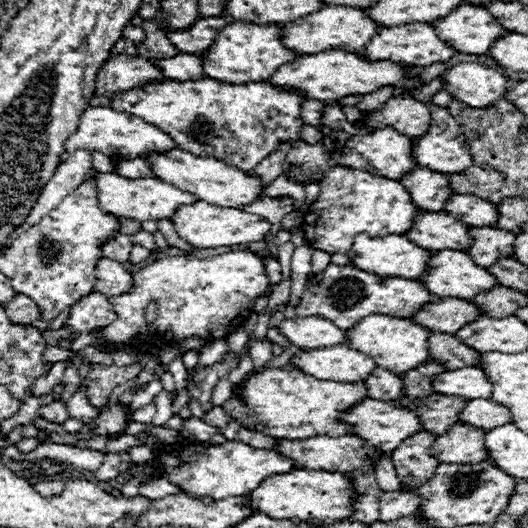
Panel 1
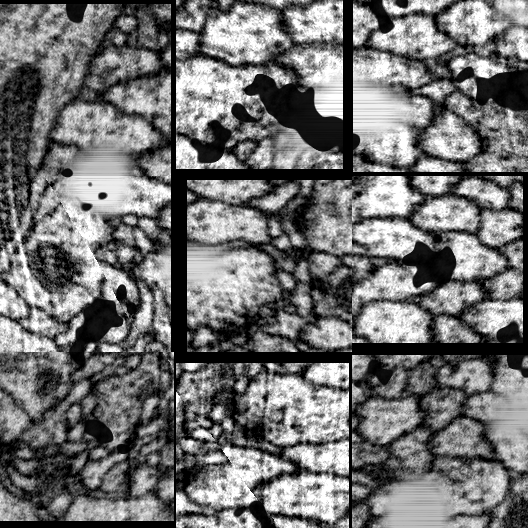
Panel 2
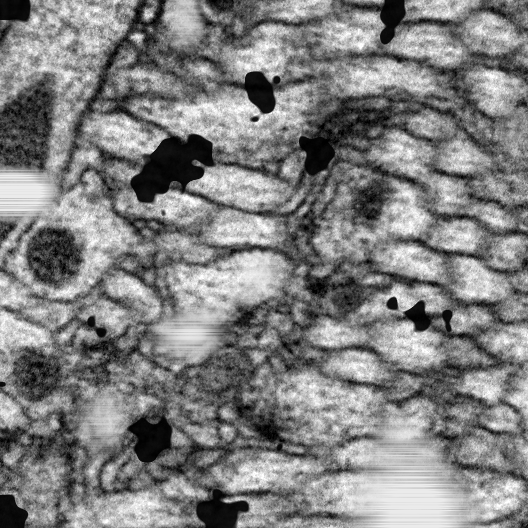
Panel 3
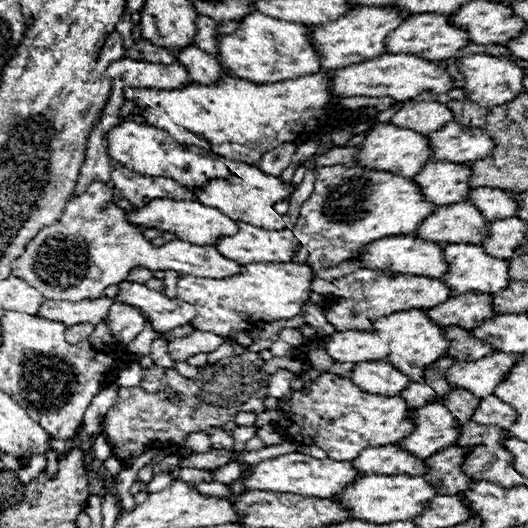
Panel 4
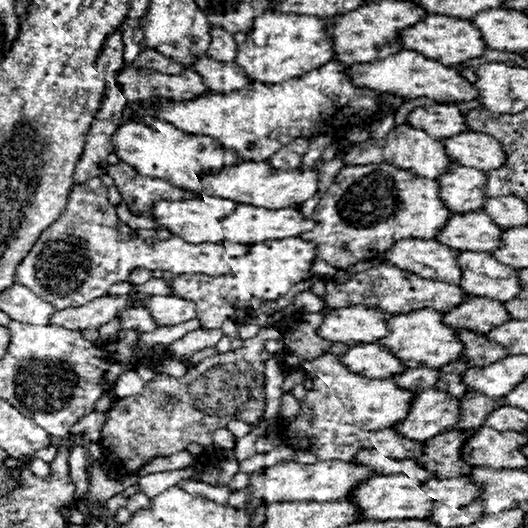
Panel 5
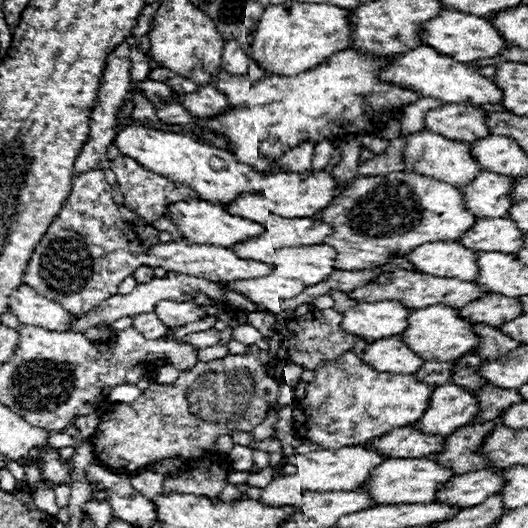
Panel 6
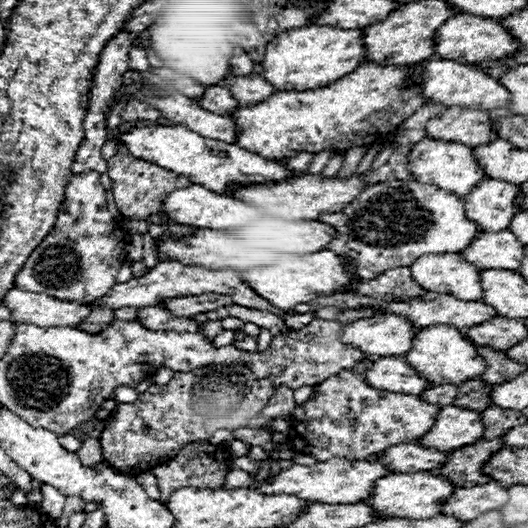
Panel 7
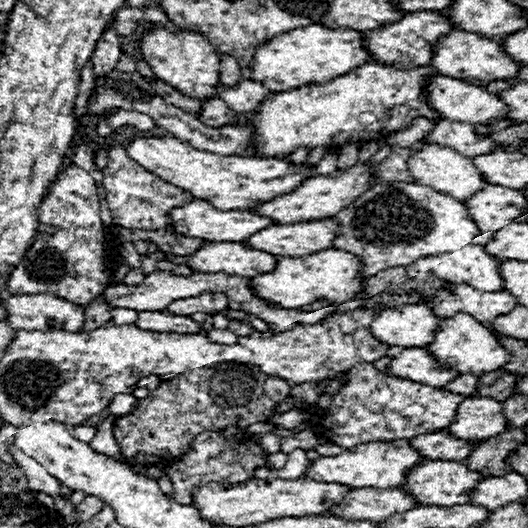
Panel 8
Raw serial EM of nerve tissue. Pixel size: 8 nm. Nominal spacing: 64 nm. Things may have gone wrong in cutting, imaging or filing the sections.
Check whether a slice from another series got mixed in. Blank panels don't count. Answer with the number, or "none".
none

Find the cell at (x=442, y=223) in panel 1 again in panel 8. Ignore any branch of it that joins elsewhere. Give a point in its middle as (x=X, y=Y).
(x=512, y=241)

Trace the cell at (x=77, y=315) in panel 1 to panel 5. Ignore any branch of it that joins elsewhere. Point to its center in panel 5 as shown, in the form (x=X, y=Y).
(x=136, y=319)

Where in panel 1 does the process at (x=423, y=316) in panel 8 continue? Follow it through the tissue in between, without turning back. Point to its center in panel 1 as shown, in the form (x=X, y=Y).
(x=309, y=333)

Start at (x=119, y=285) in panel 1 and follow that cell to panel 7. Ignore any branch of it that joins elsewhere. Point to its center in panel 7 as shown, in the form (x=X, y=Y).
(x=179, y=307)

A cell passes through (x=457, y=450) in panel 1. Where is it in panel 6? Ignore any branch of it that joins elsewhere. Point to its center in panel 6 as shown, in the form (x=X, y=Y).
(x=503, y=448)

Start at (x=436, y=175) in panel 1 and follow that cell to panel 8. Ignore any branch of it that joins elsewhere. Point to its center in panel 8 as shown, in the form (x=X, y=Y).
(x=494, y=209)

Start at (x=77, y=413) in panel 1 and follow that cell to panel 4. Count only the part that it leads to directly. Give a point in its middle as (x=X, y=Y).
(x=101, y=449)

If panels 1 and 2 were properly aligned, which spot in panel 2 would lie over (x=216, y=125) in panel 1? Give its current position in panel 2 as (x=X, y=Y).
(x=197, y=102)

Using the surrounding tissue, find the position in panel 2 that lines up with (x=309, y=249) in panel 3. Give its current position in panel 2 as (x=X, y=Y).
(x=305, y=246)

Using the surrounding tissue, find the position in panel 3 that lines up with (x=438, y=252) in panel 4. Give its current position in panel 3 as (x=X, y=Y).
(x=451, y=264)

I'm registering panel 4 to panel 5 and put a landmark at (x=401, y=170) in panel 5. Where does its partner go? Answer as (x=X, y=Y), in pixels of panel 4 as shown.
(x=388, y=171)

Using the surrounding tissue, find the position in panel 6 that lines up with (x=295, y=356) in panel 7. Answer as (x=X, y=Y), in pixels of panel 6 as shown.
(x=300, y=343)

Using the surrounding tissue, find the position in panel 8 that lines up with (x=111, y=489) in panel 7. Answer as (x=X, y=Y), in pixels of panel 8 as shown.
(x=122, y=480)

